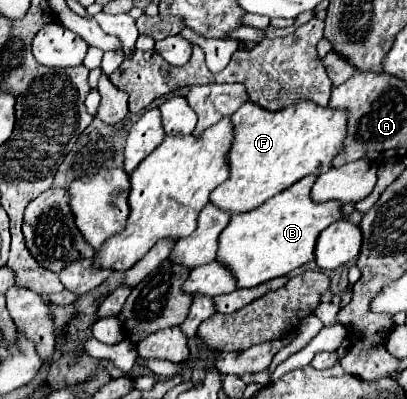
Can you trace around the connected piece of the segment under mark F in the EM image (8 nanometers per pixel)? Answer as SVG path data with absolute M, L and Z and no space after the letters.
M247 101L231 115L231 125L233 143L227 151L229 177L213 189L209 201L223 211L247 213L299 179L321 175L331 167L333 153L341 149L341 137L345 135L345 113L329 113L329 107L321 109L309 101L269 113Z

